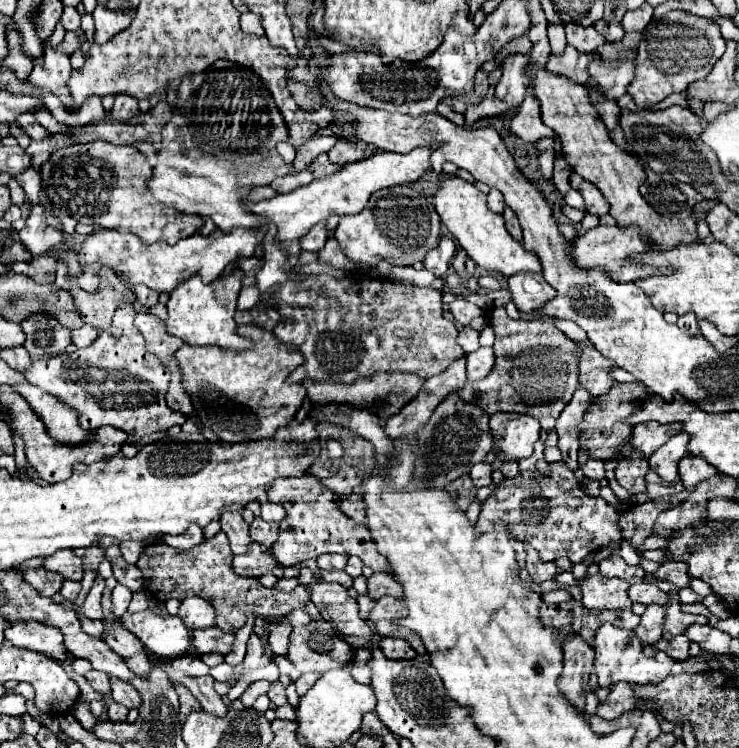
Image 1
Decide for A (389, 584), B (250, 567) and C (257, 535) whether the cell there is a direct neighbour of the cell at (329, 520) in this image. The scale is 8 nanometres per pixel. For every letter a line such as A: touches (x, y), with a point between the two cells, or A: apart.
A: touches (384, 571)
B: touches (276, 557)
C: touches (277, 535)

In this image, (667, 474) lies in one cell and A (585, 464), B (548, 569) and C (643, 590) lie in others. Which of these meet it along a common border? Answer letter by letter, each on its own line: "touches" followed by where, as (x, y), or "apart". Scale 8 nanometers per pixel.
A: apart
B: apart
C: apart

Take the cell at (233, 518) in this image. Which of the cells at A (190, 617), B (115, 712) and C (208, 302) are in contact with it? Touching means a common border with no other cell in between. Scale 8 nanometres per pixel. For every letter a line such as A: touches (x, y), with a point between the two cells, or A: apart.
A: apart
B: apart
C: apart

